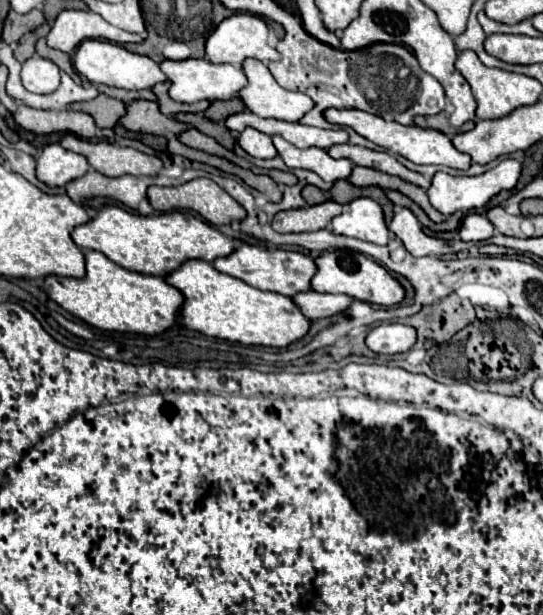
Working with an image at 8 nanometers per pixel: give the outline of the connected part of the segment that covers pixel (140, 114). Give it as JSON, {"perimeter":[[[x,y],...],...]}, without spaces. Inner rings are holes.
{"perimeter":[[[135,100],[127,104],[125,116],[119,120],[119,124],[131,132],[143,132],[143,134],[181,134],[189,126],[183,122],[177,122],[165,114],[159,112],[157,102],[149,100]]]}

